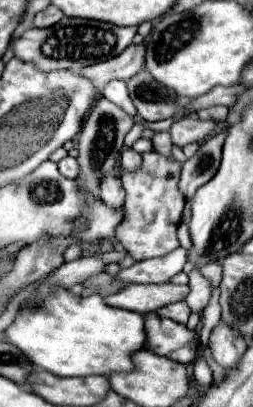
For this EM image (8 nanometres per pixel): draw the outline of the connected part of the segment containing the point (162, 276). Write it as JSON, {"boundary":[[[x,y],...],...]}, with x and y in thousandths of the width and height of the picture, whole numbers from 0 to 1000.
{"boundary":[[[711,604],[680,614],[664,629],[561,639],[514,658],[490,658],[466,673],[466,683],[498,698],[648,698],[680,678],[719,668],[735,644],[743,644],[743,619]]]}

